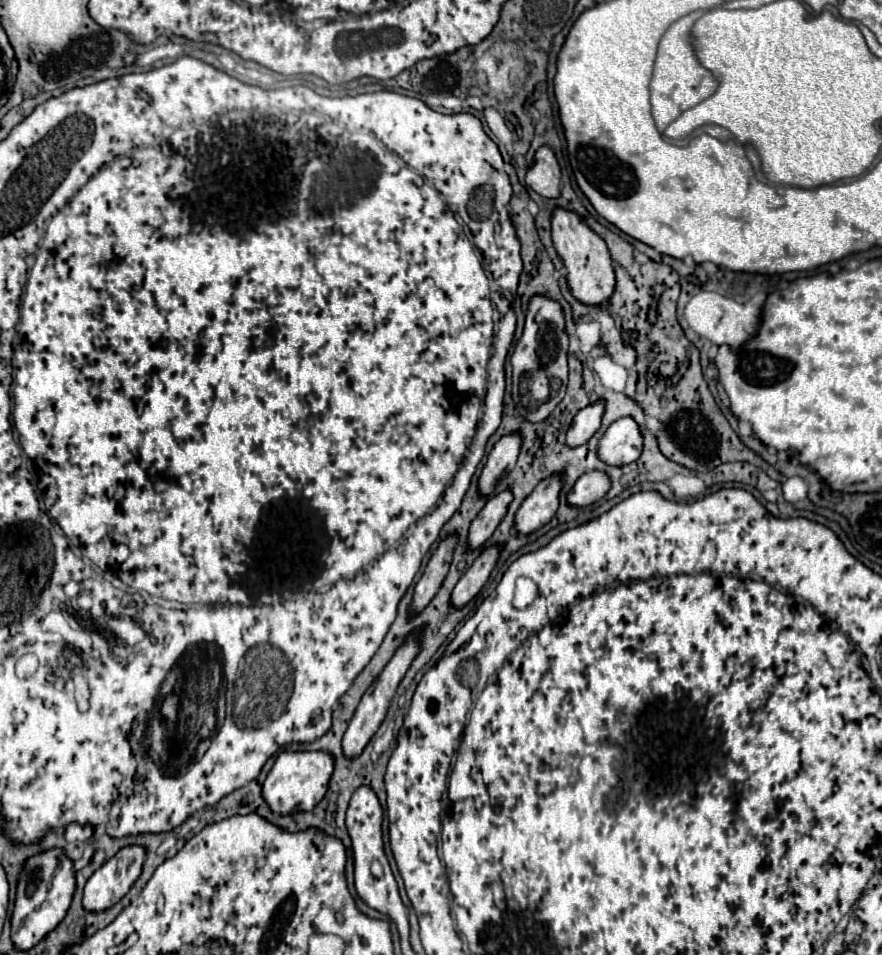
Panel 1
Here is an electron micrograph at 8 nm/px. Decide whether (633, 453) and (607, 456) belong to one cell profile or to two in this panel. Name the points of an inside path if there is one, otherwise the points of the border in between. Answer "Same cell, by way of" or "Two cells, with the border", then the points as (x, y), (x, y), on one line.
Same cell, by way of (628, 452)

